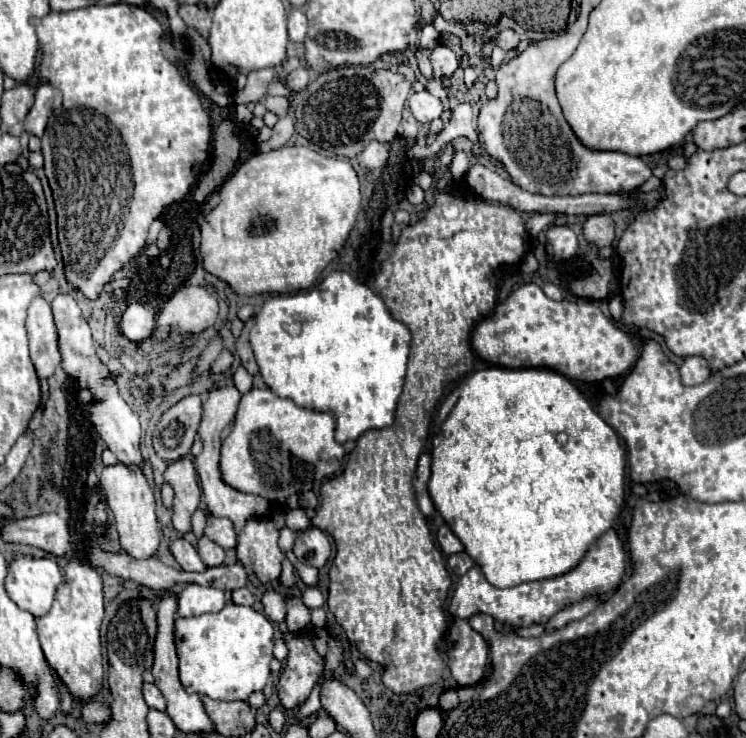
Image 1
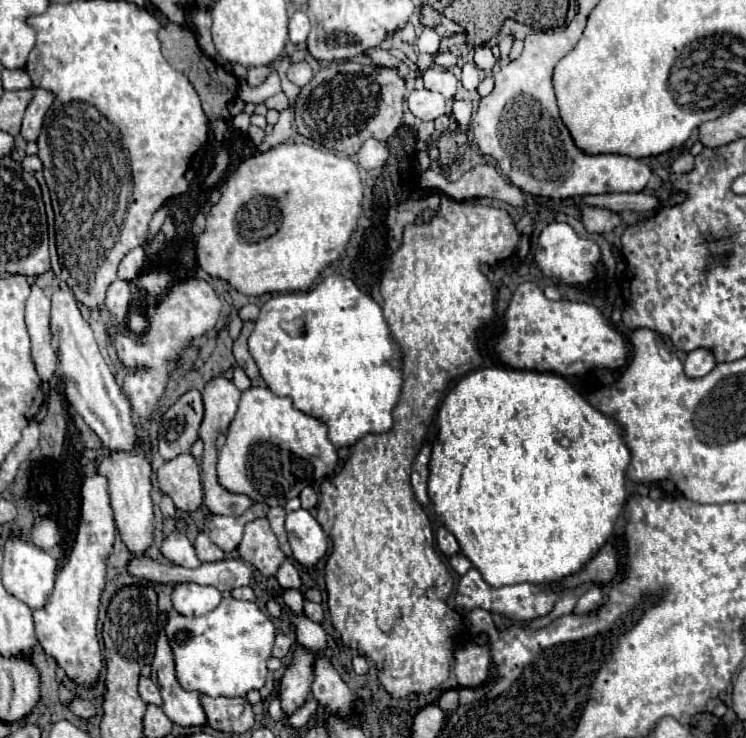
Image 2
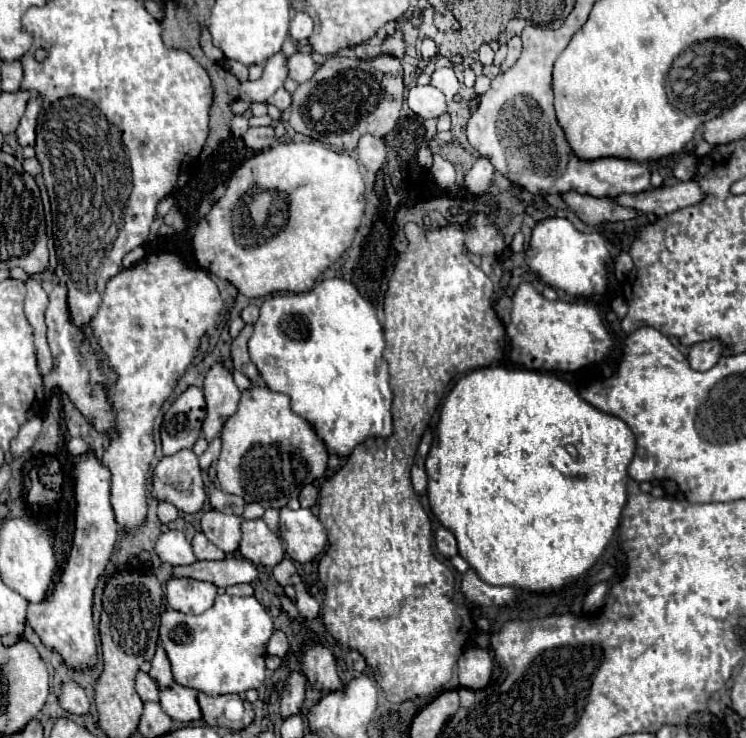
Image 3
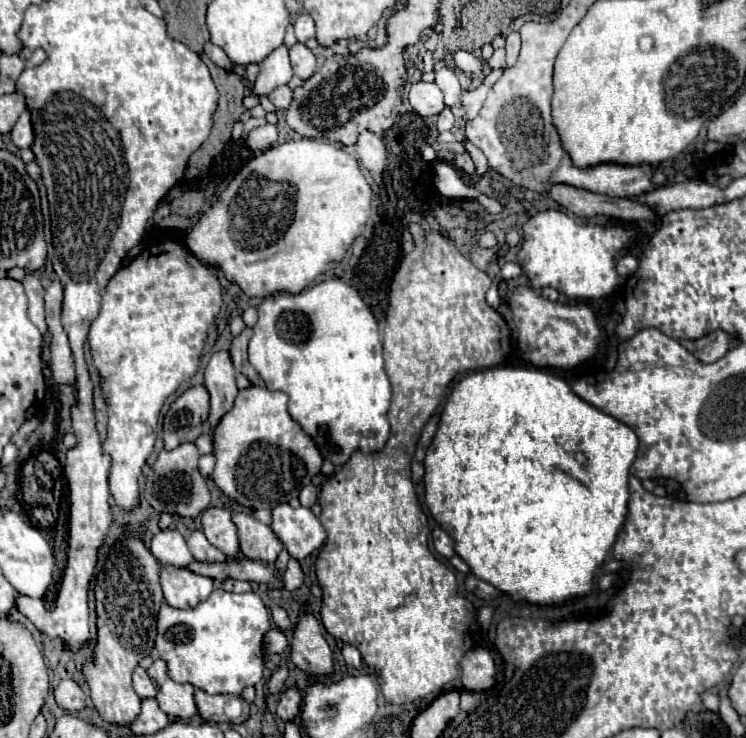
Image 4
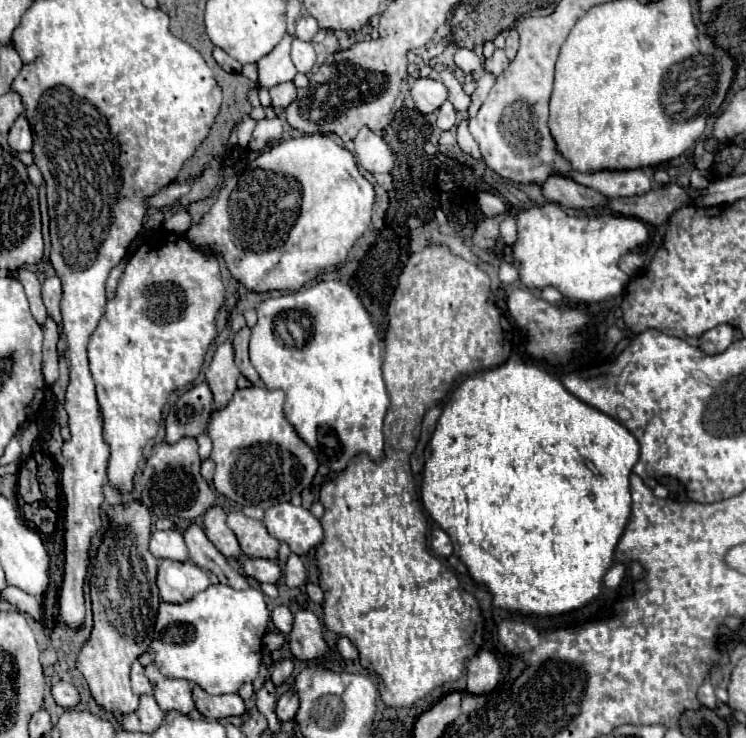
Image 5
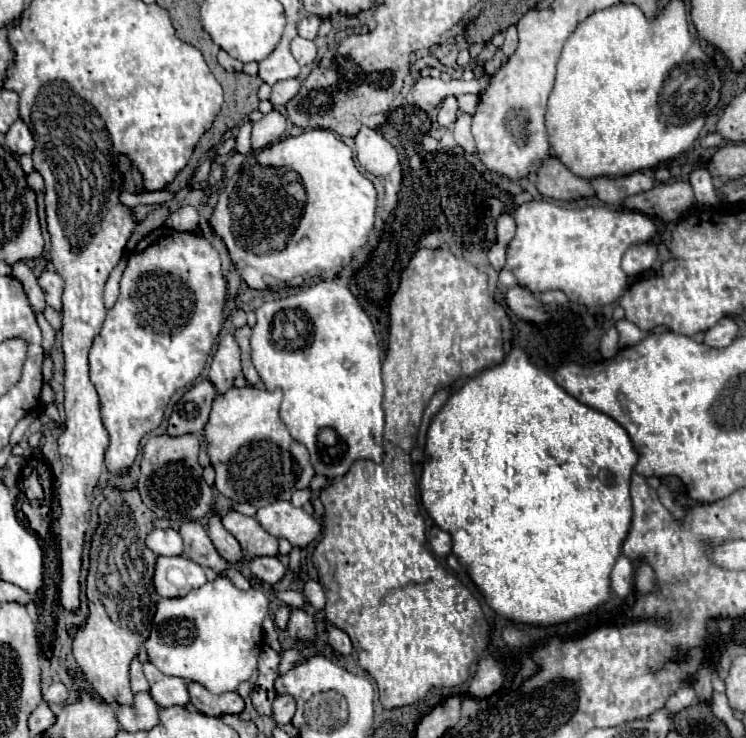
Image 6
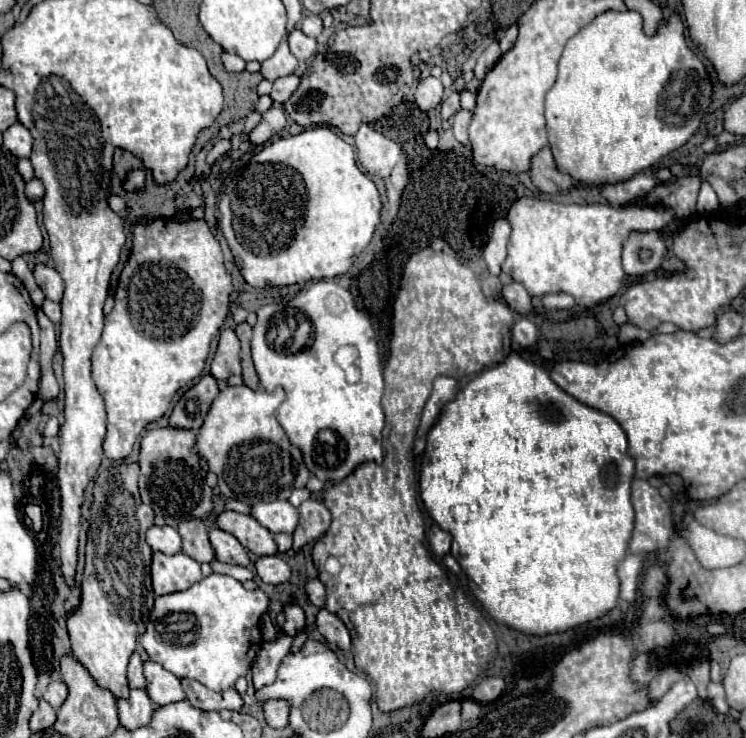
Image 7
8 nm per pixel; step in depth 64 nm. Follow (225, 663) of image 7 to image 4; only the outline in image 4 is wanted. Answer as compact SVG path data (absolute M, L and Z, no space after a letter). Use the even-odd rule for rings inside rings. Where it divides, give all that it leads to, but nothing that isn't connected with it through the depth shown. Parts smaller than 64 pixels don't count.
M222 588L212 590L212 594L194 608L172 608L168 604L160 606L158 612L158 634L154 648L158 656L166 662L168 676L176 682L188 682L206 694L240 694L246 686L254 686L262 678L264 654L262 640L270 630L270 612L266 610L262 598L256 592L226 592Z

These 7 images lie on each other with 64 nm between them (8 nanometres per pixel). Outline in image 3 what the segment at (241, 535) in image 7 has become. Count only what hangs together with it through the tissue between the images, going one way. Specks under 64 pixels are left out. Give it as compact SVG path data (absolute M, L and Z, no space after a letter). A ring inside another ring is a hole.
M260 518L242 520L242 540L238 550L250 562L268 568L276 566L284 558L284 548L278 534L274 534Z

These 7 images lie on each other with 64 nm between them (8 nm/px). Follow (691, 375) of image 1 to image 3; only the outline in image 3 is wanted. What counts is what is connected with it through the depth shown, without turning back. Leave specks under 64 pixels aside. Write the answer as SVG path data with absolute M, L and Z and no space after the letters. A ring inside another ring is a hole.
M706 340L706 342L698 342L690 348L690 354L688 354L688 360L692 364L692 368L696 370L708 370L712 368L720 356L724 352L724 346L720 340Z

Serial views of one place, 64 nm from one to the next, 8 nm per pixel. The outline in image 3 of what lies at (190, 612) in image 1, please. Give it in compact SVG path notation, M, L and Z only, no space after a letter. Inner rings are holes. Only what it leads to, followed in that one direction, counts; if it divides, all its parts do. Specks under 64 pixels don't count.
M174 578L166 580L166 602L172 610L178 612L204 612L212 606L216 598L216 586L210 582L194 578Z

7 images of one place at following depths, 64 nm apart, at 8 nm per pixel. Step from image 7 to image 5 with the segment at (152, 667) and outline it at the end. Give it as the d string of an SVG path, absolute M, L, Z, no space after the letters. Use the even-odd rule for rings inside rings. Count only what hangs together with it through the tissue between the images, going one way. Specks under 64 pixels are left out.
M148 664L144 668L144 674L150 680L150 684L154 688L154 698L164 712L168 712L168 710L190 712L194 708L192 684L188 680L170 680L170 678L162 676L154 664Z

